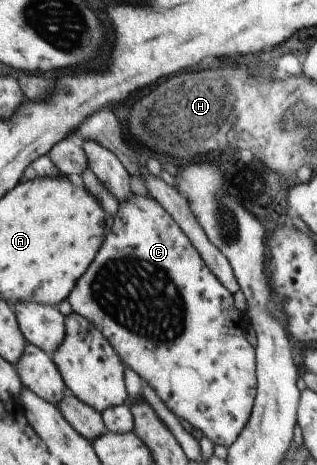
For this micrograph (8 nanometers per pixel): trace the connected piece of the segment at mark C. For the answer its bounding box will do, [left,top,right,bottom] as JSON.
[68,196,256,448]

